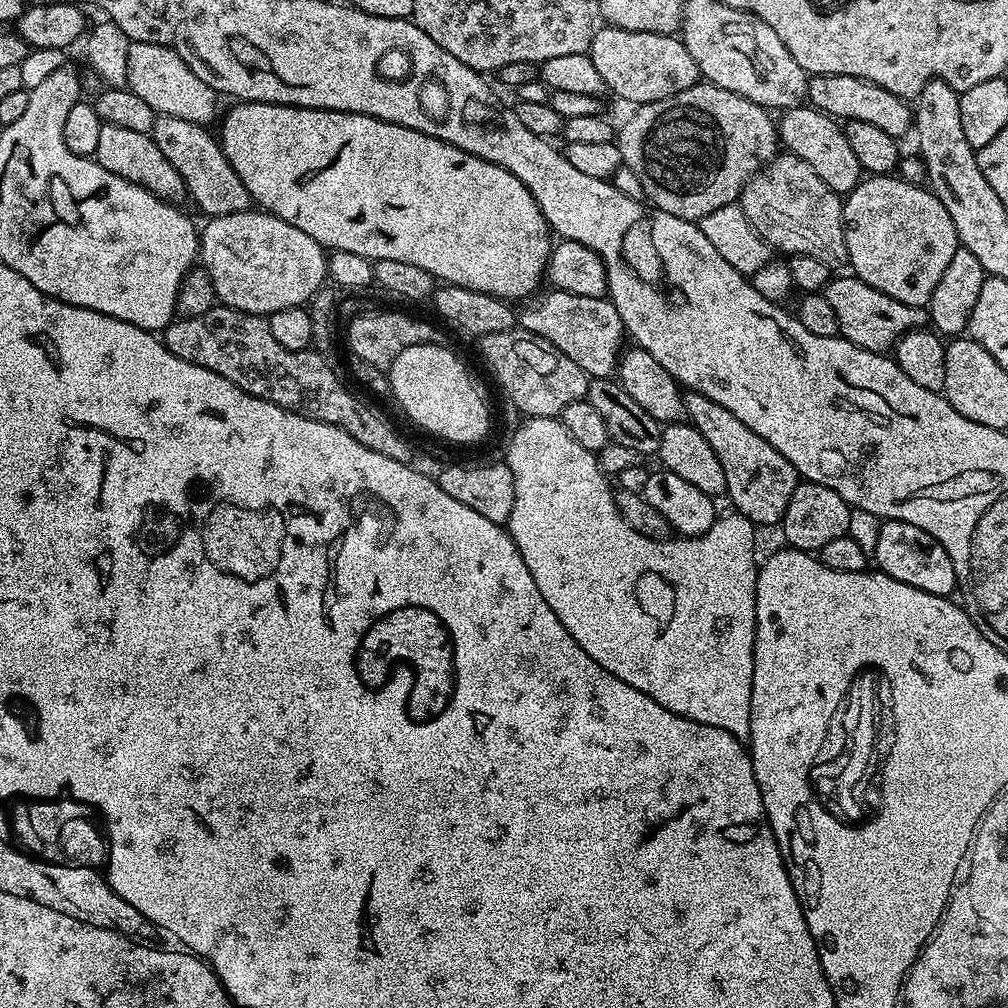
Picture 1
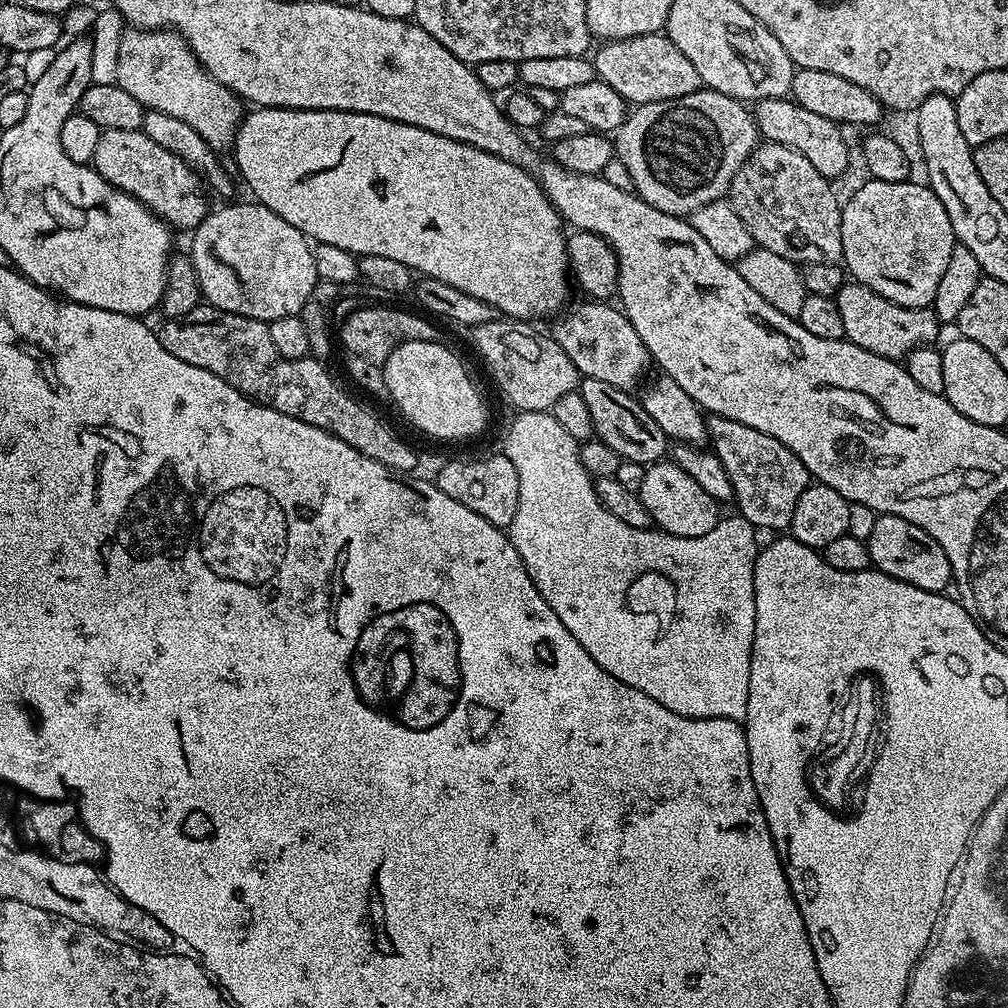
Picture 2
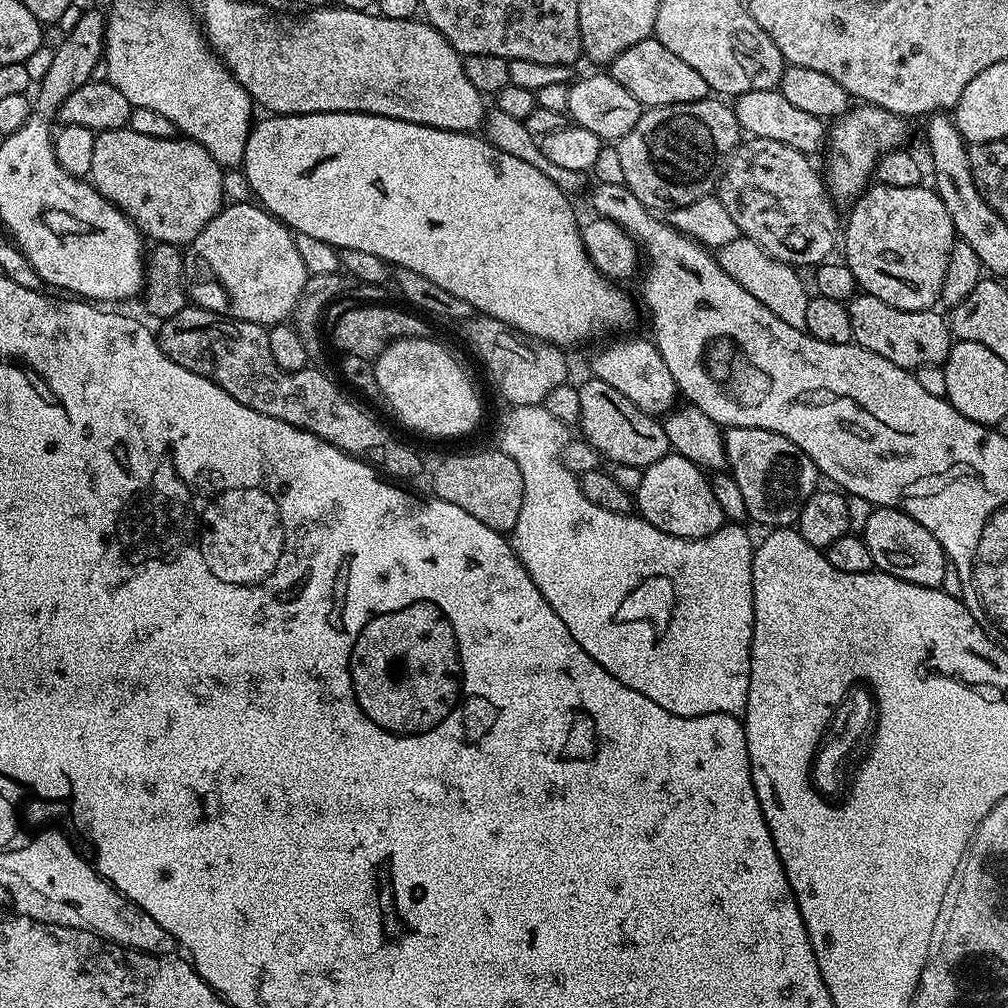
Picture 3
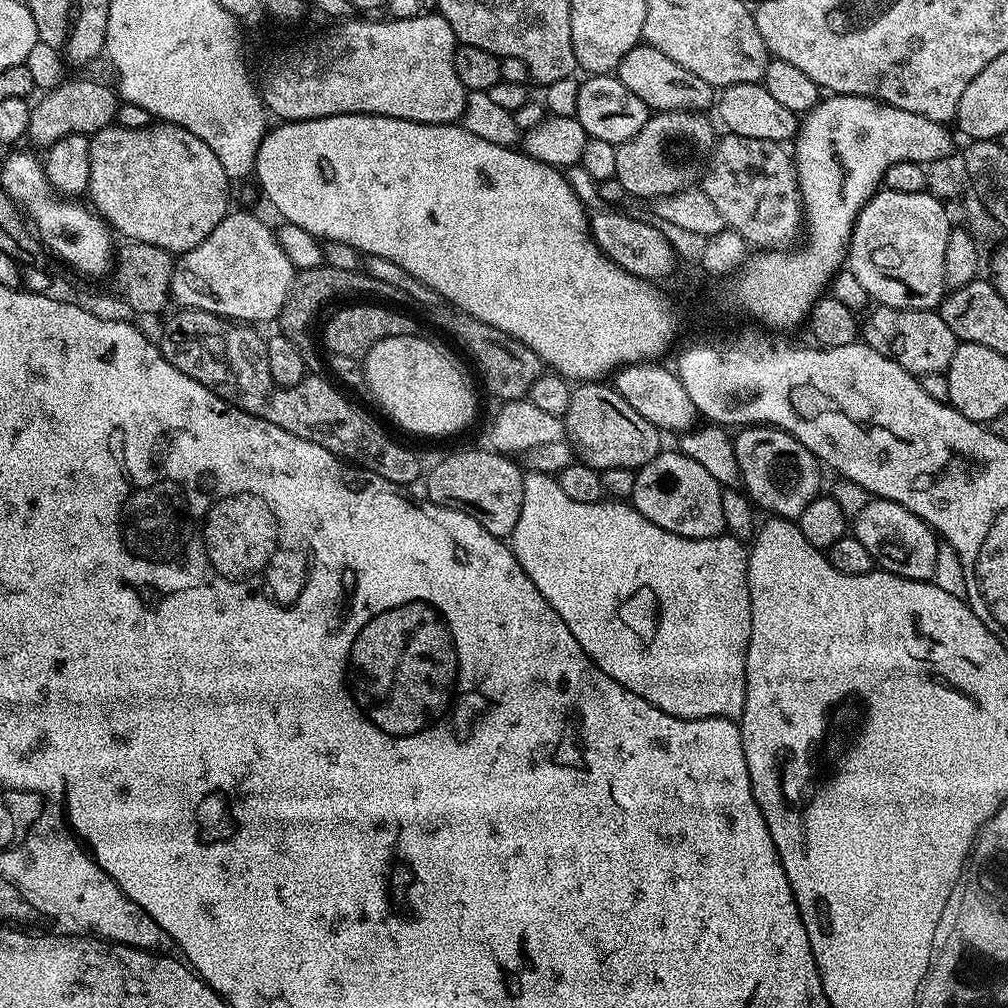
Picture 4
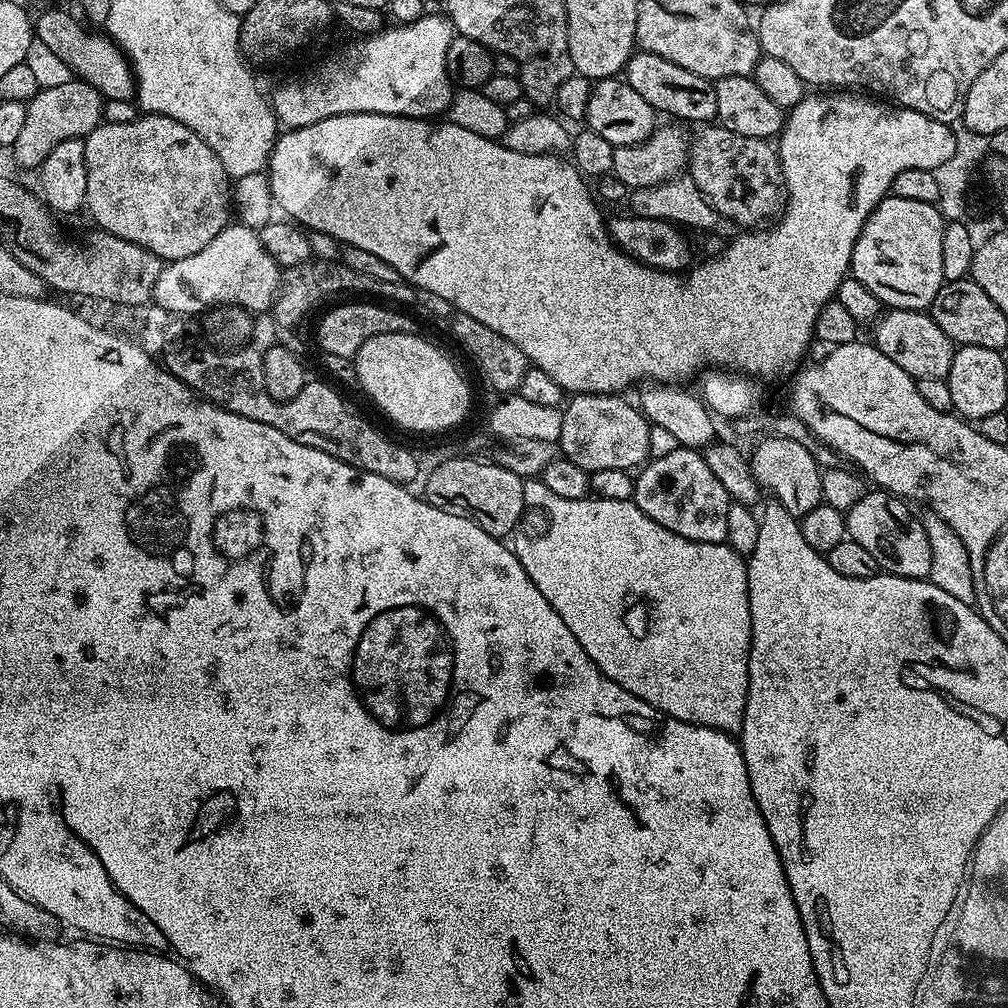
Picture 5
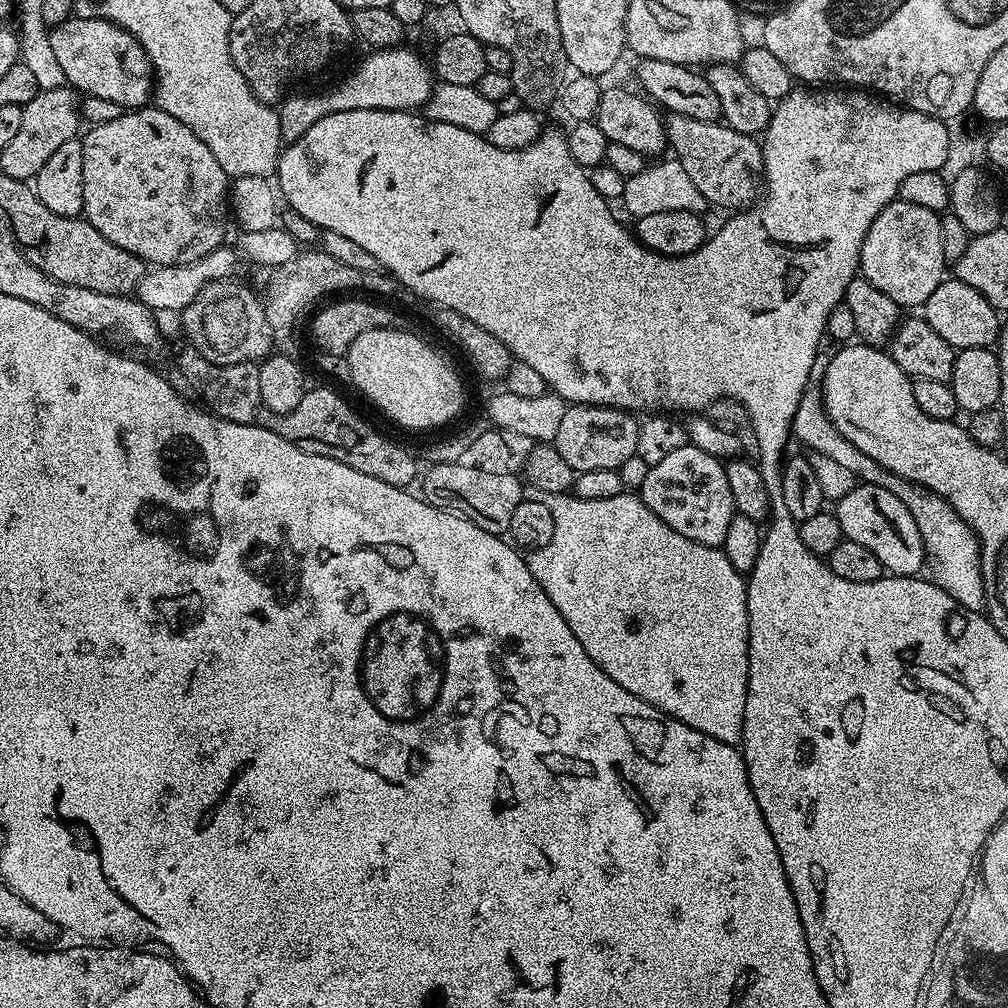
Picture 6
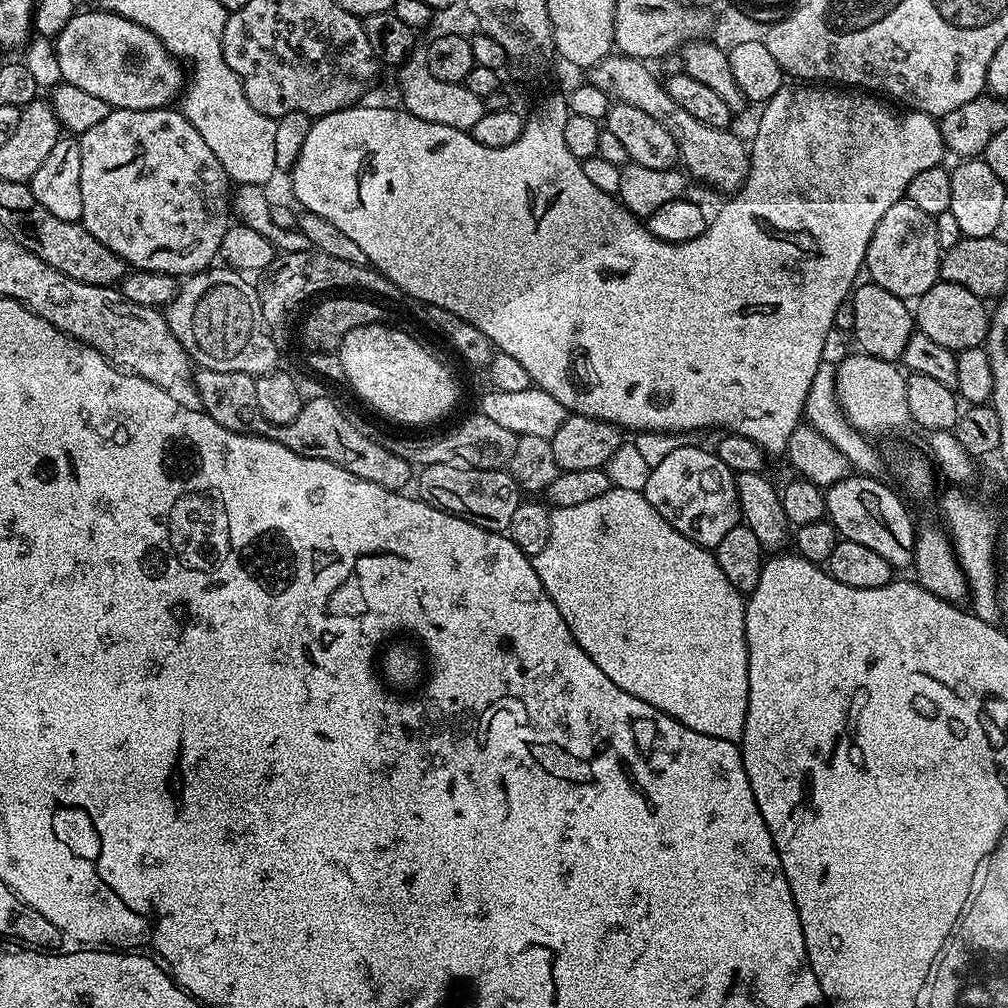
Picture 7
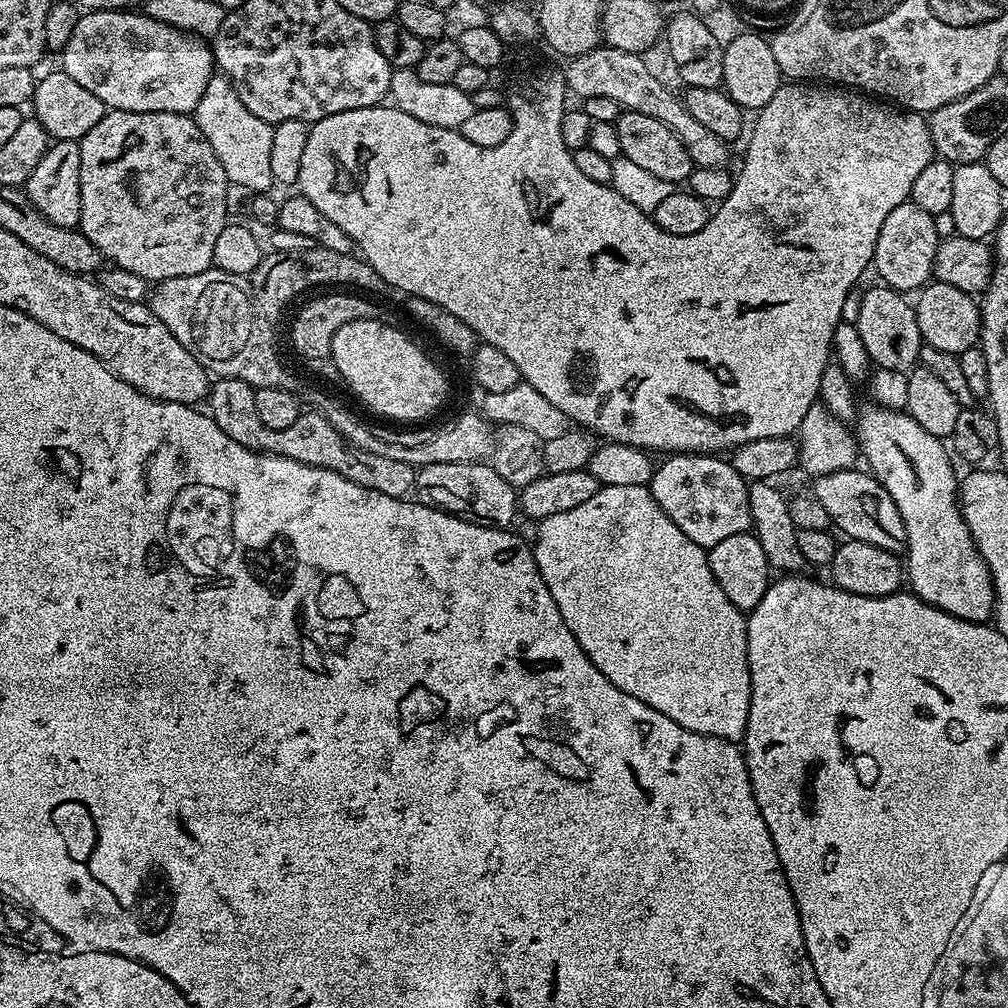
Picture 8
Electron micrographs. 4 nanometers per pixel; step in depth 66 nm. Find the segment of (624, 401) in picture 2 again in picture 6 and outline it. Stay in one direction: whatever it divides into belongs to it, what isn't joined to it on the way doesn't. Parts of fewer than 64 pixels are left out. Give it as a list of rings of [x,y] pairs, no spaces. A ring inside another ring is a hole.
[[[574,404],[562,414],[554,446],[566,466],[579,474],[594,470],[620,470],[628,458],[636,455],[640,424],[631,411],[606,408],[602,404]]]

